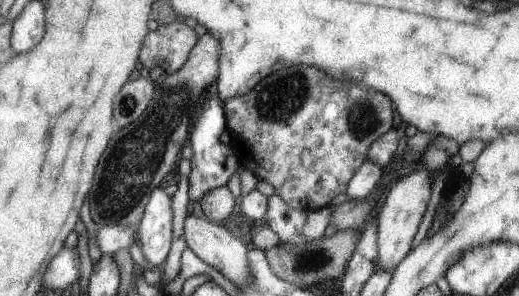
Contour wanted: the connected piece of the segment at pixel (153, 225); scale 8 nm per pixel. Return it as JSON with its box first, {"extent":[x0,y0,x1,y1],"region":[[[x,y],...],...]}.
{"extent":[136,186,172,268],"region":[[[158,186],[151,192],[136,234],[143,260],[157,268],[165,260],[172,239],[171,197]]]}

